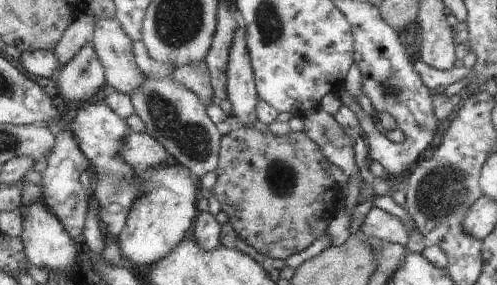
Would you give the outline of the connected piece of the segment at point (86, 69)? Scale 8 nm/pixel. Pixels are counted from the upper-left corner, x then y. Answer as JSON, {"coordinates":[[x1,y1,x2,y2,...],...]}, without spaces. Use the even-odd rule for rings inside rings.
{"coordinates":[[92,44,86,45,56,76,60,97,68,104,90,102,106,84,104,66]]}

